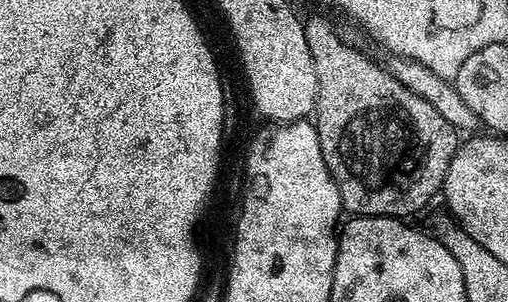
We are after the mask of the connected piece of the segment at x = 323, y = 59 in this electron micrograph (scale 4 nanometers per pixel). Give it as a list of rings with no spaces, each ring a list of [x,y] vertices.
[[[306,17],[304,24],[317,77],[315,125],[319,148],[341,193],[342,207],[350,215],[367,218],[405,220],[410,217],[408,214],[419,213],[444,187],[447,168],[457,154],[458,131],[423,96],[415,96],[415,92],[401,84],[388,68],[344,42],[327,19]]]

